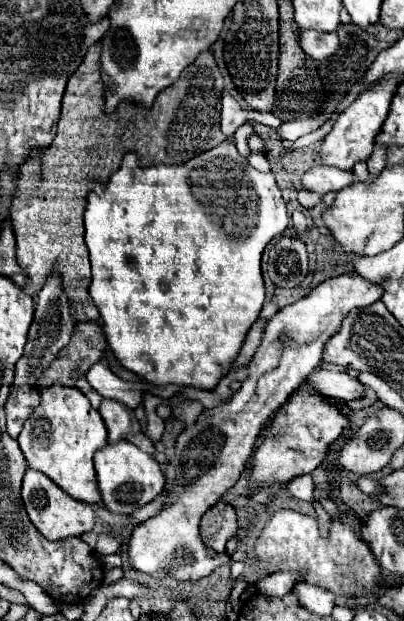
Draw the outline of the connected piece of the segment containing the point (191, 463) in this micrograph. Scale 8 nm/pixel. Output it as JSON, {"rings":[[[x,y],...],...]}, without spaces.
{"rings":[[[355,272],[341,274],[335,278],[329,278],[327,282],[313,288],[307,298],[301,298],[299,302],[285,306],[267,322],[261,344],[259,344],[253,360],[247,366],[249,376],[247,376],[247,380],[241,382],[241,388],[233,394],[233,398],[229,402],[221,404],[219,408],[205,410],[197,418],[195,426],[191,426],[179,434],[177,444],[175,444],[175,458],[169,462],[169,466],[165,470],[165,478],[167,478],[165,490],[169,492],[169,504],[155,518],[145,520],[139,528],[133,530],[131,540],[129,540],[129,556],[131,556],[133,568],[137,568],[145,574],[151,574],[155,578],[169,574],[177,580],[199,580],[203,576],[209,576],[217,566],[223,566],[231,560],[229,556],[217,554],[201,542],[201,536],[199,536],[201,516],[205,514],[205,510],[209,506],[213,506],[237,482],[247,458],[253,452],[253,446],[255,446],[263,426],[267,424],[271,414],[275,414],[275,410],[279,410],[287,402],[287,398],[305,382],[309,372],[313,372],[321,364],[323,346],[335,332],[339,332],[341,322],[347,316],[347,312],[351,312],[355,308],[367,308],[369,304],[377,302],[381,298],[381,294],[383,294],[383,290],[379,286],[363,280],[359,274],[355,274]]]}

